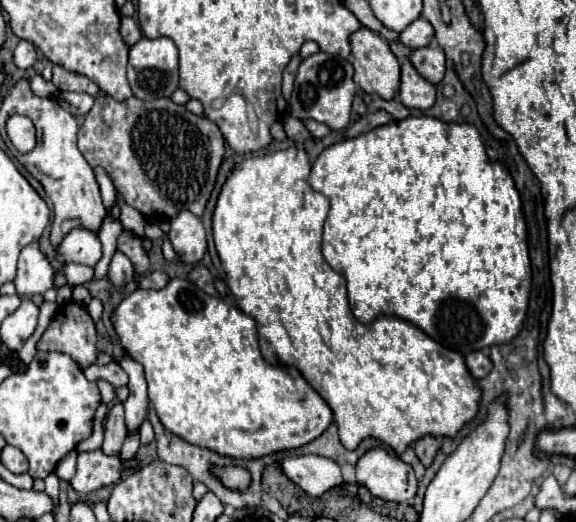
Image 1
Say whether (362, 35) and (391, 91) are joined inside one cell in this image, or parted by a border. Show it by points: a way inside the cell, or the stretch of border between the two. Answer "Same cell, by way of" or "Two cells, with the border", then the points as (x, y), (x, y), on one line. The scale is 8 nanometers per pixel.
Same cell, by way of (355, 44), (368, 65)

